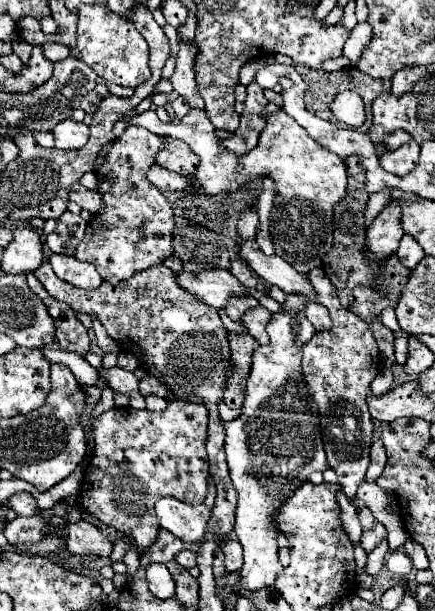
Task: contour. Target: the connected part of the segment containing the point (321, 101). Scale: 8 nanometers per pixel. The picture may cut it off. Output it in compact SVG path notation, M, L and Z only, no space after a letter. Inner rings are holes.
M295 65L295 69L301 73L301 77L305 79L307 83L307 109L313 113L313 115L319 115L321 119L327 119L331 123L337 123L337 119L333 117L331 113L331 101L335 99L337 93L345 91L345 89L351 89L351 91L357 91L363 101L365 101L365 111L367 111L367 121L365 121L365 127L361 127L361 131L369 131L369 125L371 125L371 103L373 99L377 99L379 95L387 93L389 87L391 87L391 81L379 81L379 79L371 79L367 75L363 75L361 71L357 71L355 67L349 67L349 69L341 69L341 71L335 71L335 73L325 73L323 69L309 69L309 67L303 67L303 65Z

